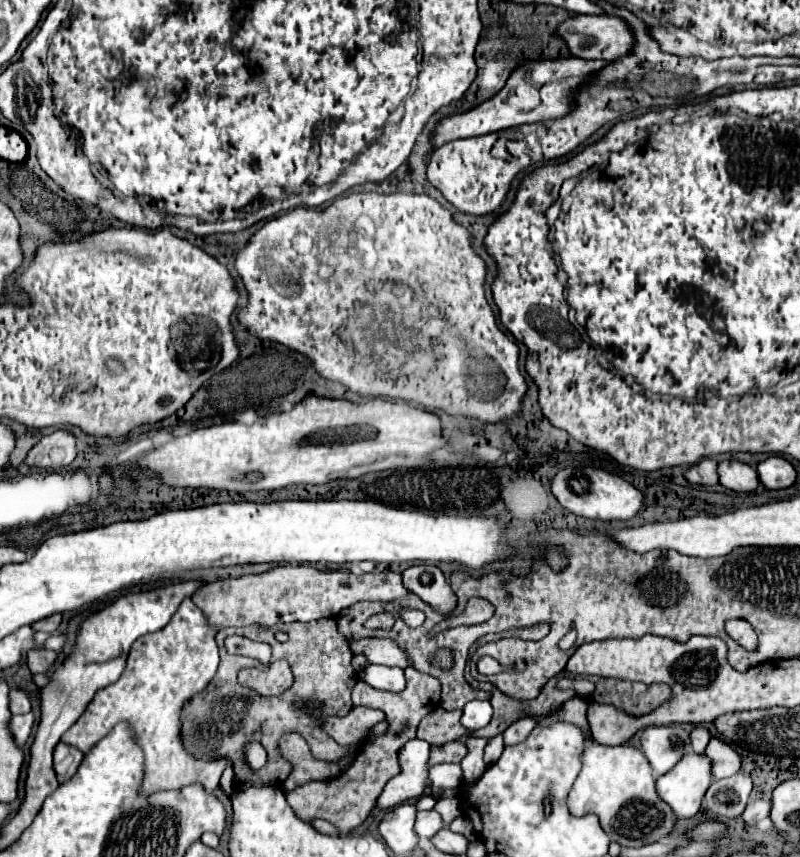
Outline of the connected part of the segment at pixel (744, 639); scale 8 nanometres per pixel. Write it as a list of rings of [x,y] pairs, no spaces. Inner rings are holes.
[[[729,620],[725,628],[727,628],[727,634],[731,634],[731,638],[735,642],[745,646],[747,650],[755,650],[757,636],[755,636],[753,628],[749,626],[749,622],[745,622],[745,620]]]

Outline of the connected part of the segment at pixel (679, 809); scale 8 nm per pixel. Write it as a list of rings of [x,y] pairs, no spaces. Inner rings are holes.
[[[689,752],[673,770],[657,778],[657,792],[679,818],[691,818],[701,808],[711,776],[711,760],[705,754]]]

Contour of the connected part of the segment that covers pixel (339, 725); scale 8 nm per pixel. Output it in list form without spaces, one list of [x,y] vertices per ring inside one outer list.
[[[355,706],[347,716],[339,718],[337,722],[331,722],[331,718],[325,718],[325,730],[329,730],[333,740],[337,740],[341,746],[353,746],[357,742],[361,744],[367,738],[369,730],[383,720],[385,720],[385,714],[381,710]]]

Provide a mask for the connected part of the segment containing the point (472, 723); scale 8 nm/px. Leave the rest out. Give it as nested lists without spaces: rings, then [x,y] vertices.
[[[471,700],[463,706],[463,716],[461,716],[461,726],[467,730],[479,730],[487,726],[491,720],[491,704],[489,700]]]

